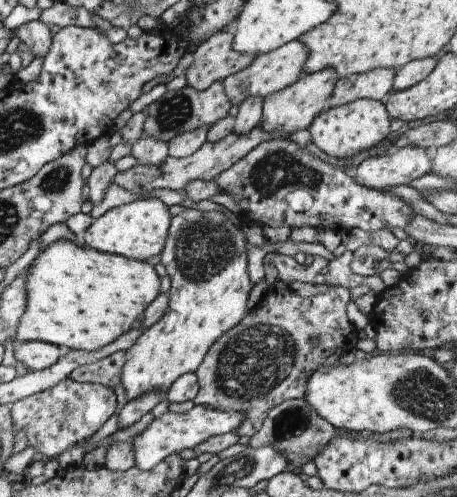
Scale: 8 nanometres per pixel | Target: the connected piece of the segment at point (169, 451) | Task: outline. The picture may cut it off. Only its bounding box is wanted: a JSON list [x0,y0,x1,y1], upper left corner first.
[132,405,245,471]

